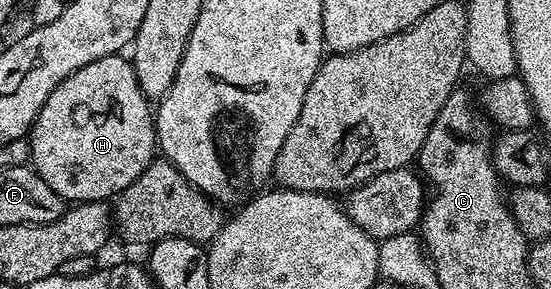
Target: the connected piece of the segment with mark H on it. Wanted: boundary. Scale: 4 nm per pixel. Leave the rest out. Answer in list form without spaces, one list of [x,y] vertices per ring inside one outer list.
[[[126,56],[102,57],[69,75],[51,92],[29,134],[30,164],[37,175],[67,203],[114,199],[157,157],[155,118],[149,98],[137,83],[135,68]]]

